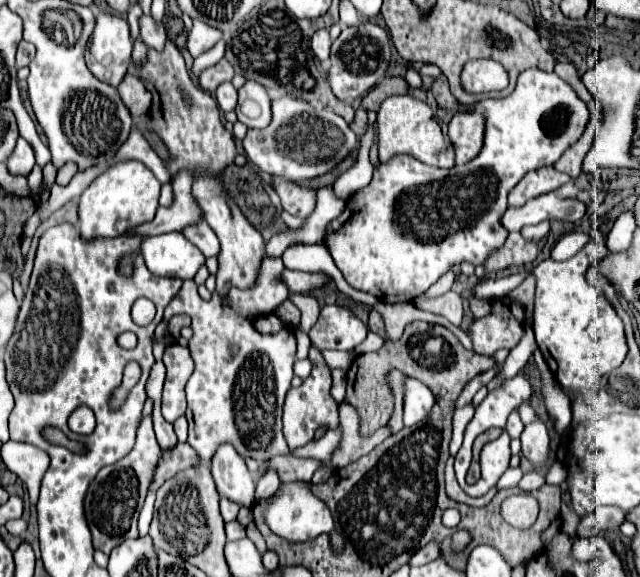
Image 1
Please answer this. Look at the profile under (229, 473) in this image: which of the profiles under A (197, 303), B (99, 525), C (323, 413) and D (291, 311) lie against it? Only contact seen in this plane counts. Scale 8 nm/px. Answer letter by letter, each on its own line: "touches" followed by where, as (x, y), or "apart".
A: touches (232, 447)
B: apart
C: apart
D: apart

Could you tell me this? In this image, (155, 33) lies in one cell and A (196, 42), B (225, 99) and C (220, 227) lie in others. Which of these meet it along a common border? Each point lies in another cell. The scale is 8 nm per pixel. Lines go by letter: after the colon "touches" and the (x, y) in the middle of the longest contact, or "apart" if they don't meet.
A: apart
B: apart
C: touches (160, 48)

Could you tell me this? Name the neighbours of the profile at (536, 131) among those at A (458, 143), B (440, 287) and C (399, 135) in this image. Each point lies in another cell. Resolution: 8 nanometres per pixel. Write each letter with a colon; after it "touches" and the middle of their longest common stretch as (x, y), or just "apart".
A: touches (481, 139)
B: touches (436, 281)
C: touches (418, 161)

